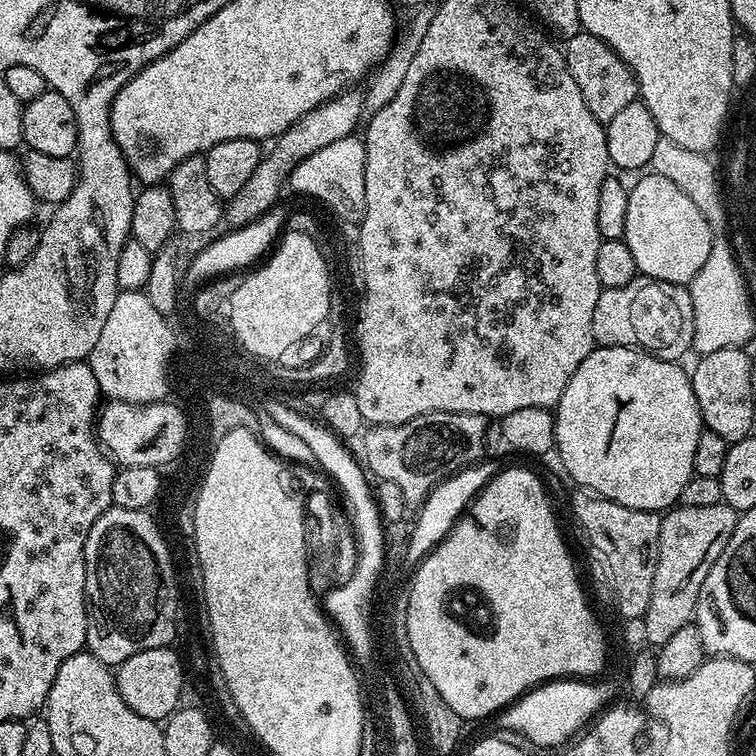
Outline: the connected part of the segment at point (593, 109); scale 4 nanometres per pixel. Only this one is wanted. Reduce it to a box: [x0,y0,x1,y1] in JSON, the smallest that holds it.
[562,30,640,126]

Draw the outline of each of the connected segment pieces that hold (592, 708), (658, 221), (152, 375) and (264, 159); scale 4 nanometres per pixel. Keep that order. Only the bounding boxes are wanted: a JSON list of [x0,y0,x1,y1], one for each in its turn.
[[499,678,621,748],[623,174,714,285],[86,291,170,406],[226,90,364,229]]

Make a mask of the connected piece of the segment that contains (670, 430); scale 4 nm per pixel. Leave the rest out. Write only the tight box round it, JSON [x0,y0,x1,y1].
[555,348,702,513]

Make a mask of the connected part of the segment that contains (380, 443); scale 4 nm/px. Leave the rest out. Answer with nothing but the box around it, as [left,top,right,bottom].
[362,412,489,506]

